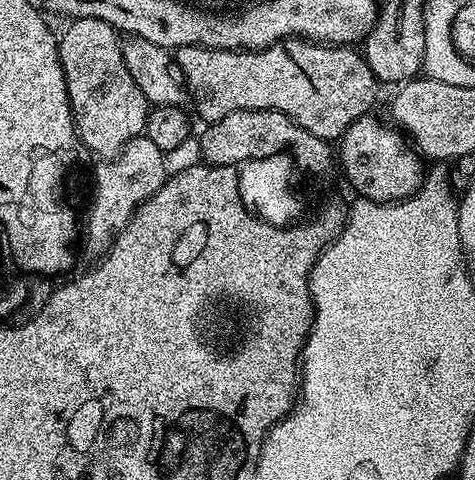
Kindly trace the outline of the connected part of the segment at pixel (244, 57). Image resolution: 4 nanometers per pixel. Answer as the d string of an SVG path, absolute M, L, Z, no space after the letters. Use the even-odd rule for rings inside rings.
M290 37L268 49L250 51L186 45L174 50L173 56L177 67L181 67L190 104L195 104L203 123L220 121L225 119L225 115L233 115L233 111L242 109L272 109L323 141L335 143L357 119L368 116L374 110L371 108L374 107L381 89L381 82L373 75L362 52L342 45L305 41L302 37Z

